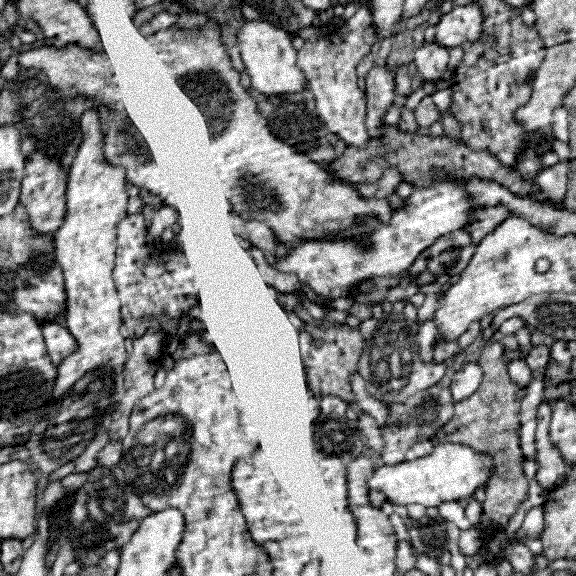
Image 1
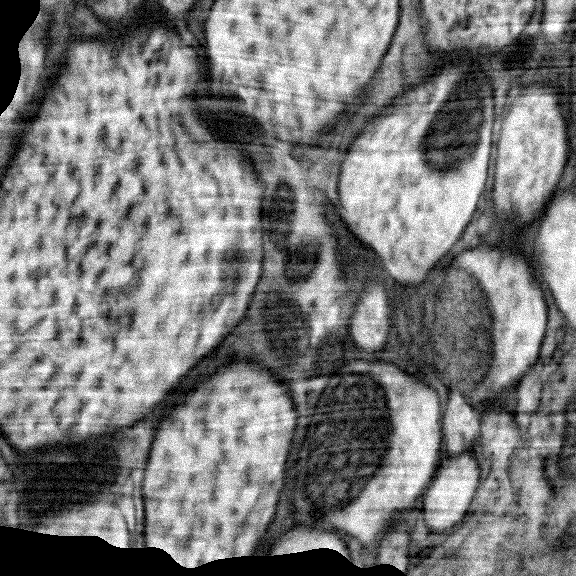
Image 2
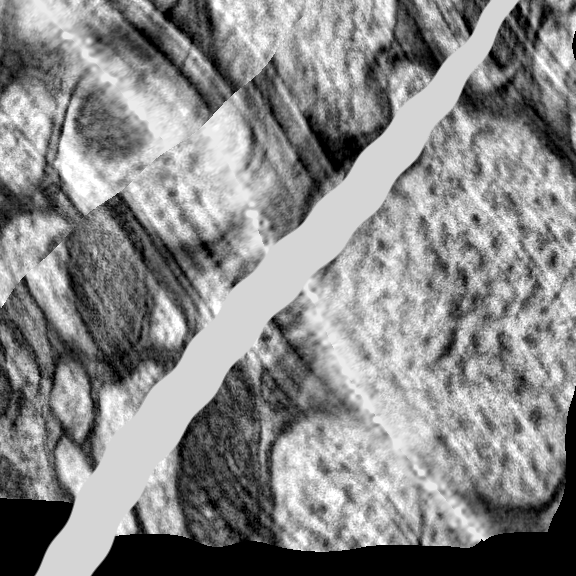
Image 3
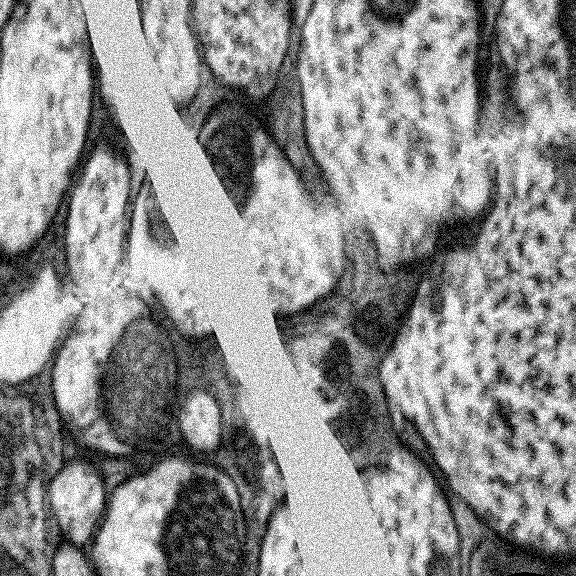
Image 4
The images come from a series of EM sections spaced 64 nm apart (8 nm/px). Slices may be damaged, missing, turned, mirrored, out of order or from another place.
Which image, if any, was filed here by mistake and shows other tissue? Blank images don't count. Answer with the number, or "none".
1

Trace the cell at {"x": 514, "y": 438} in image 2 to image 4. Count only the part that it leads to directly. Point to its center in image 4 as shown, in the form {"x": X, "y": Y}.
{"x": 76, "y": 494}

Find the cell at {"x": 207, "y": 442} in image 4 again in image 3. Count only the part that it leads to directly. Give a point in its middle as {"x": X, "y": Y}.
{"x": 170, "y": 325}

